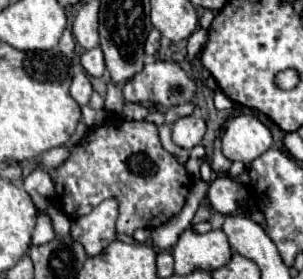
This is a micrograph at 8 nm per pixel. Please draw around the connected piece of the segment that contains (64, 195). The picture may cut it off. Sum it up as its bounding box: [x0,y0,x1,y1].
[52,120,190,234]

